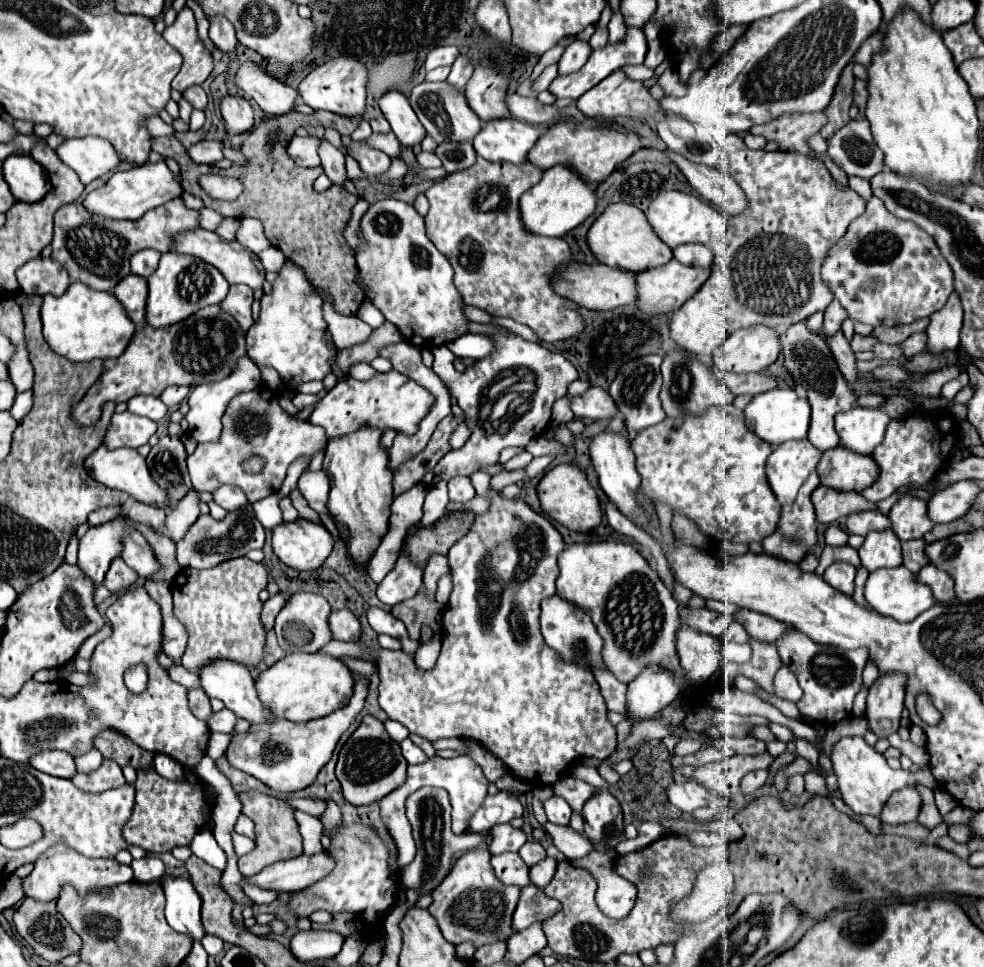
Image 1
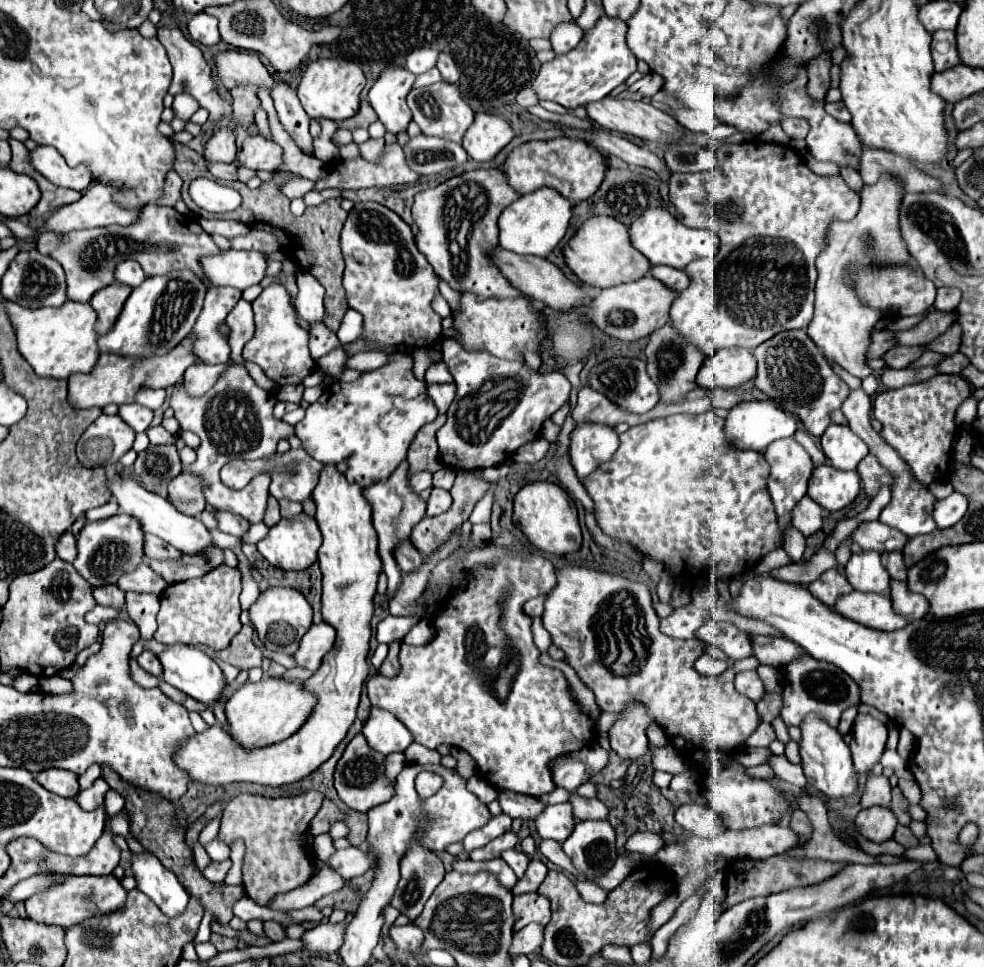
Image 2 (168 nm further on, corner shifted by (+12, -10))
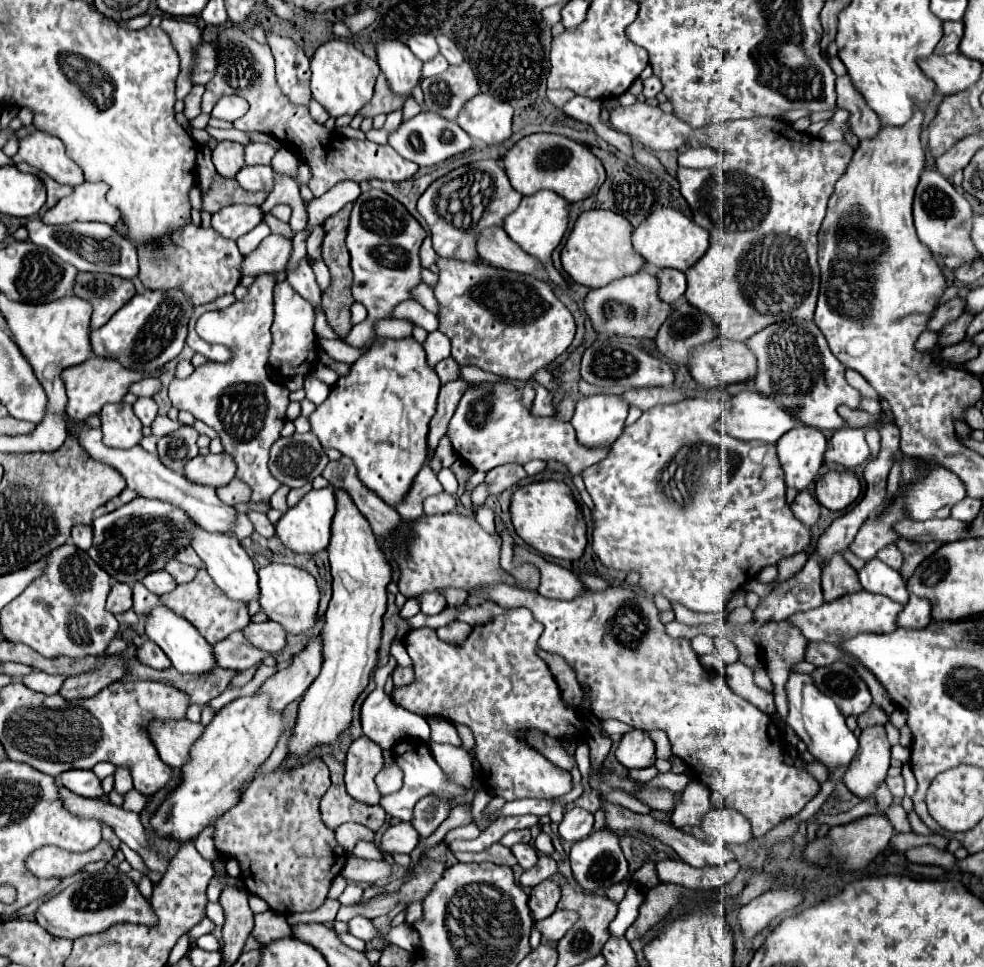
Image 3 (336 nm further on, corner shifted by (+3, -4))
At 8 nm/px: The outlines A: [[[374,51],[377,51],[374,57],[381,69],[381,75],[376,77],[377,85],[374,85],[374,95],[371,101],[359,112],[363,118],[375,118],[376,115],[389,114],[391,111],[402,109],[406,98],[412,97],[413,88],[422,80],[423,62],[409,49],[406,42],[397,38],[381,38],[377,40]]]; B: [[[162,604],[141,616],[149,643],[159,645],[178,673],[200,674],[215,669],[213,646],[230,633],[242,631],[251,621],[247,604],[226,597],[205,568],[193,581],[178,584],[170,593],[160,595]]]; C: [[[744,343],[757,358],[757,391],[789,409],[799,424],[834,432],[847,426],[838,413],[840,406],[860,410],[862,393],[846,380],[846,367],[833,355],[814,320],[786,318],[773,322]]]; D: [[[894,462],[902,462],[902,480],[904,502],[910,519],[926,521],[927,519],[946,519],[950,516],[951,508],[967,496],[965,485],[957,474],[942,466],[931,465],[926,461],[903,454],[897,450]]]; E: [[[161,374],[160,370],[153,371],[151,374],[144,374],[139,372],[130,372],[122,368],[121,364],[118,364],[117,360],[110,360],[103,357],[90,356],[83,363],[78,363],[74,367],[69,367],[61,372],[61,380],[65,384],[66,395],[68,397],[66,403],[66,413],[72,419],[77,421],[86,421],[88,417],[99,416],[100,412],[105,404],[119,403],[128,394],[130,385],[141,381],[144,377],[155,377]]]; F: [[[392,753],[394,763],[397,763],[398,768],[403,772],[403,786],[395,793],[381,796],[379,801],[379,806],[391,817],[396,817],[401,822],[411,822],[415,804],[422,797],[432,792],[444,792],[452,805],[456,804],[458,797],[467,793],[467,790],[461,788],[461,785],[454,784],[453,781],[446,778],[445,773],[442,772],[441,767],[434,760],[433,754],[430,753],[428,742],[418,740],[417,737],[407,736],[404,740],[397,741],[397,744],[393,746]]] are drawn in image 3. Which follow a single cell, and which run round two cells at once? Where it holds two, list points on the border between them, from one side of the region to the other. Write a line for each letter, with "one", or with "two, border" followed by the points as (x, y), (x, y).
A: two, border (381, 72), (384, 74), (389, 87), (395, 93), (405, 98)
B: two, border (162, 604), (167, 605), (183, 616), (211, 645)
C: one
D: one
E: one
F: one

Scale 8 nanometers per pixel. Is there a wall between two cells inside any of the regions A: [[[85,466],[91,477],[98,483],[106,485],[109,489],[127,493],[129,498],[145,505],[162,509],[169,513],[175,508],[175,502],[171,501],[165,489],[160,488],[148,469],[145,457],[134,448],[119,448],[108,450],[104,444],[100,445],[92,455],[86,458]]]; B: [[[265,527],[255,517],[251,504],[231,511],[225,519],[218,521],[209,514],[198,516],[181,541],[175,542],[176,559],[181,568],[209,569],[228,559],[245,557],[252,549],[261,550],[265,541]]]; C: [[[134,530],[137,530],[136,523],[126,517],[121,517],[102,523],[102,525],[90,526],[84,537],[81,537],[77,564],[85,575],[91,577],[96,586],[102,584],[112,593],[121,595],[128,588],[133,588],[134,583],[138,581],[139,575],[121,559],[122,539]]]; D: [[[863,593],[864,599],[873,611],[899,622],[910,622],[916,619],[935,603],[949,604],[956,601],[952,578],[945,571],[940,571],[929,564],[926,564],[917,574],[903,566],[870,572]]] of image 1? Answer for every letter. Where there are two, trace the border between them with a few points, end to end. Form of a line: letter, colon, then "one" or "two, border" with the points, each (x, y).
A: one
B: one
C: two, border (120, 558), (117, 557), (109, 565), (101, 581), (102, 583)
D: two, border (916, 574), (915, 578), (931, 590), (933, 599), (936, 602)

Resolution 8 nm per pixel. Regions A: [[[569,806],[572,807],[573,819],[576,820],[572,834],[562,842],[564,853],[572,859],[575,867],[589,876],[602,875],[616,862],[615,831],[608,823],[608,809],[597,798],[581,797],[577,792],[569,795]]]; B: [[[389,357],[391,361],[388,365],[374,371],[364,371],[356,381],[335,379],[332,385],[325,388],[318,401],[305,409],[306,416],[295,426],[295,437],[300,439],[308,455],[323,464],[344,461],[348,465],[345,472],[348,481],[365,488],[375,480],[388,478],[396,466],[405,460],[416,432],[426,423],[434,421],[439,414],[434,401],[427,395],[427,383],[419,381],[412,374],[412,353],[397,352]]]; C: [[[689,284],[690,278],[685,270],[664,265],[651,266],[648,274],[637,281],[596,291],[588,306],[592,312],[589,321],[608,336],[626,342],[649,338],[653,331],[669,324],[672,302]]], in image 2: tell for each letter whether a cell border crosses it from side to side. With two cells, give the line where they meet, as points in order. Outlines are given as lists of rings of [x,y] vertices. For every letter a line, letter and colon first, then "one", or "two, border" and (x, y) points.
A: two, border (605, 819), (583, 819), (576, 821)
B: one
C: two, border (648, 272), (663, 282), (677, 293)

